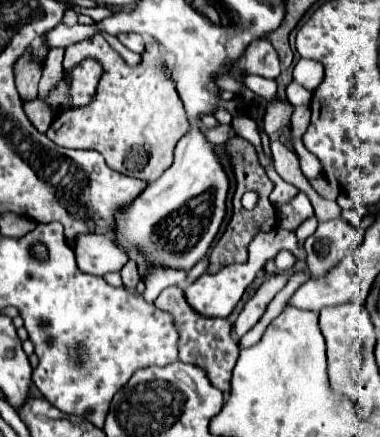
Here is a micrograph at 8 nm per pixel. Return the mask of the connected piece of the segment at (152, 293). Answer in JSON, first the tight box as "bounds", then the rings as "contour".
{"bounds":[143,268,187,304],"contour":[[[147,268],[145,270],[145,291],[143,298],[153,304],[162,290],[173,284],[183,284],[187,280],[187,272],[177,268]]]}

